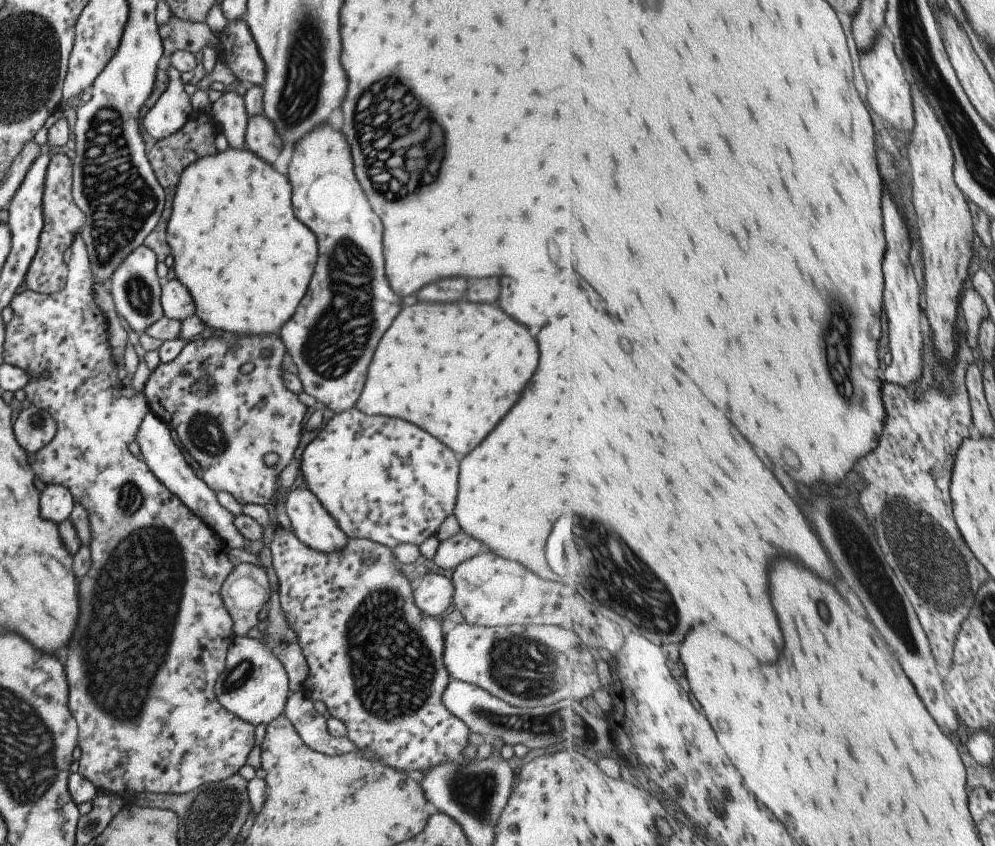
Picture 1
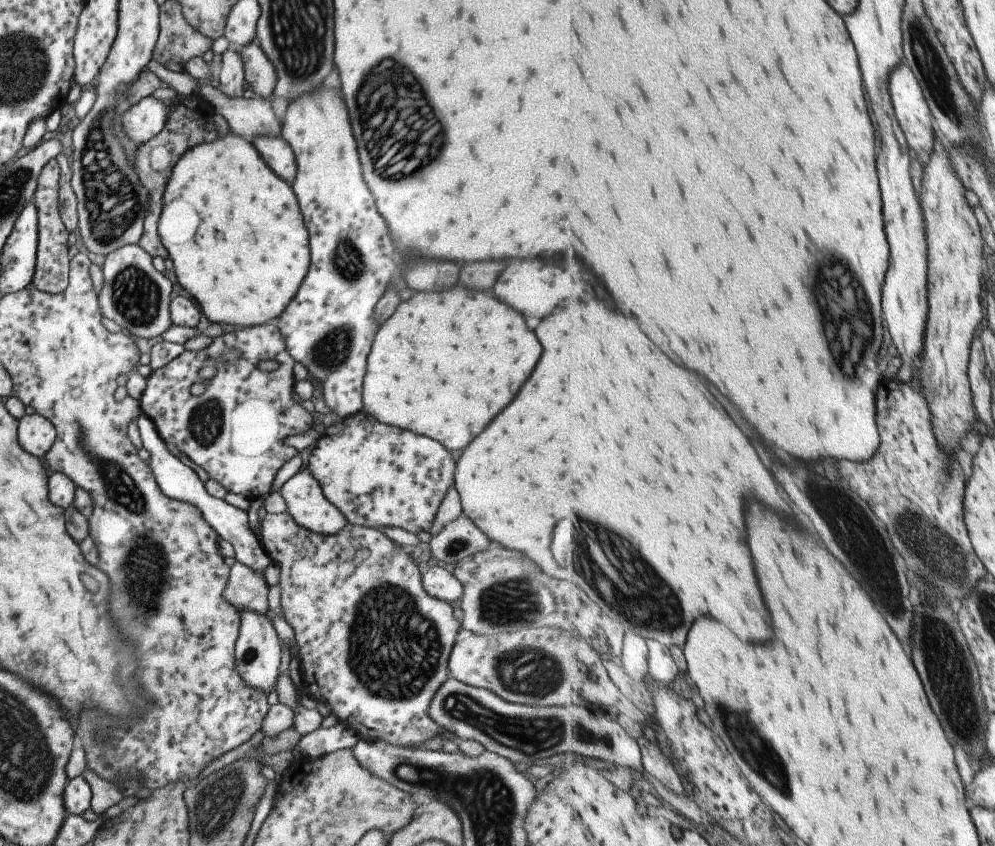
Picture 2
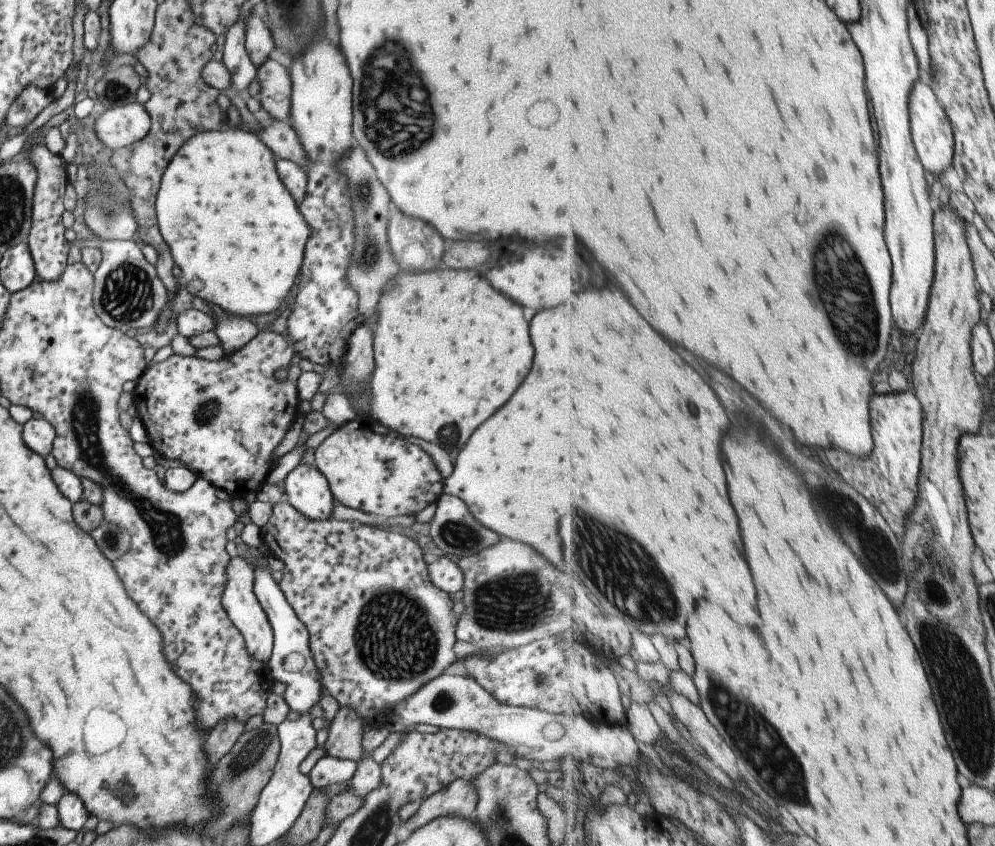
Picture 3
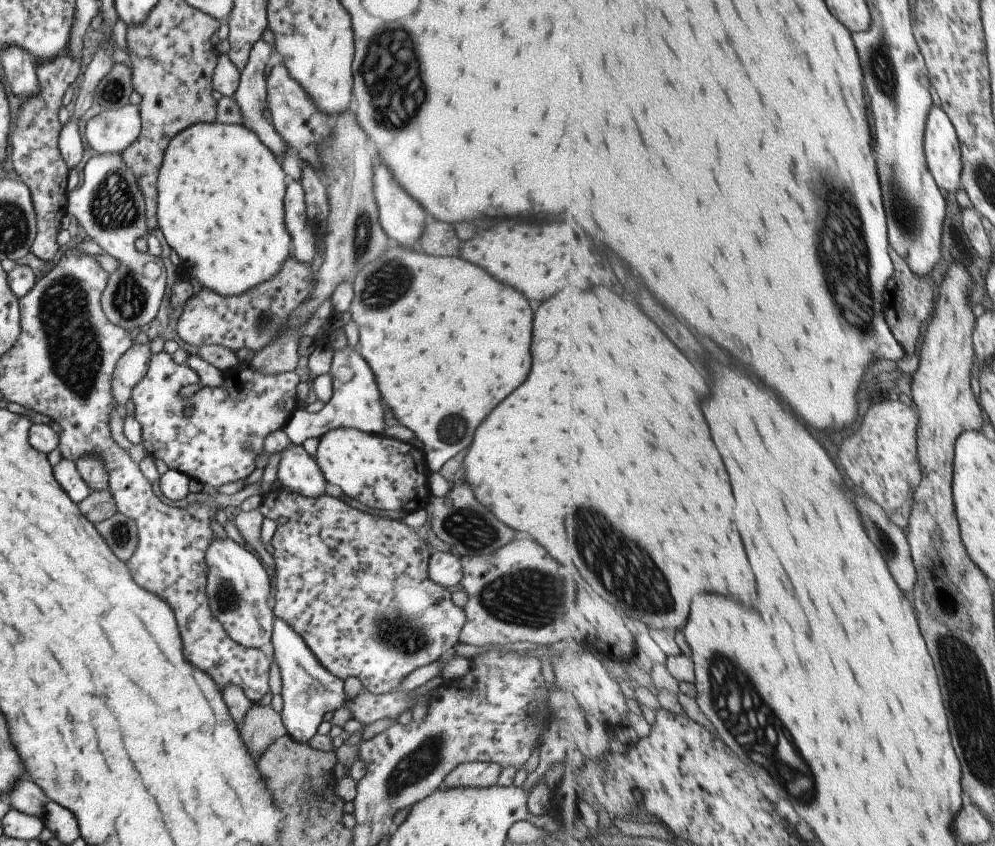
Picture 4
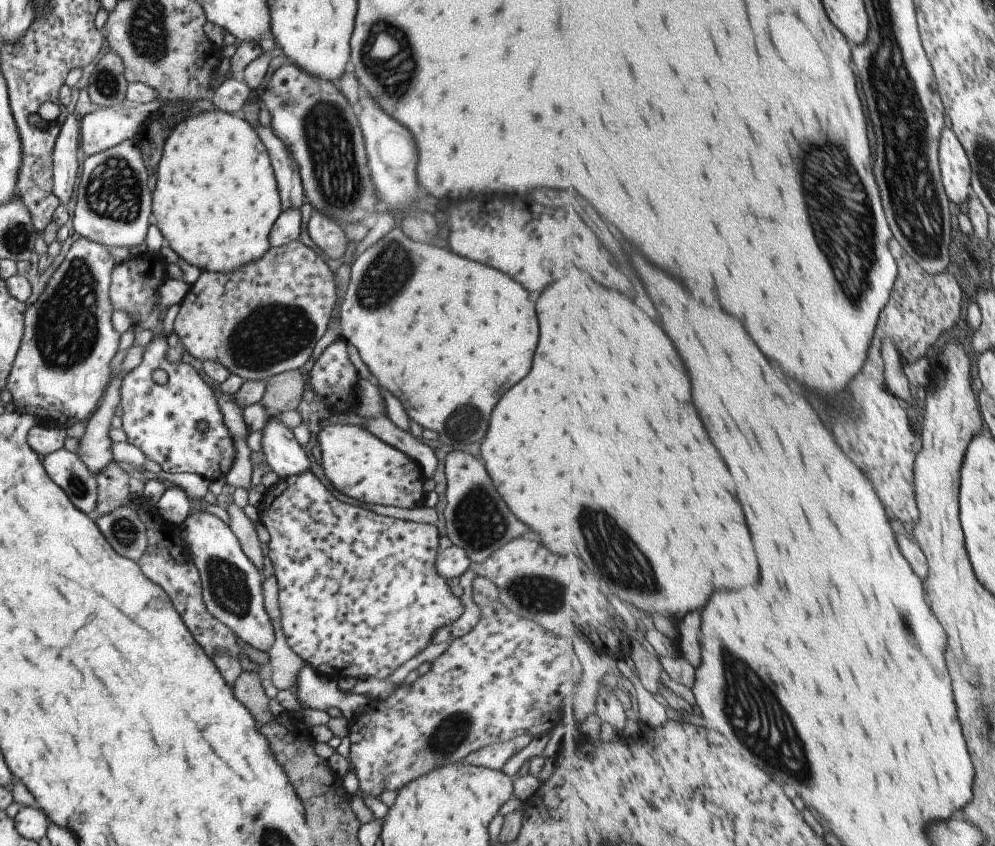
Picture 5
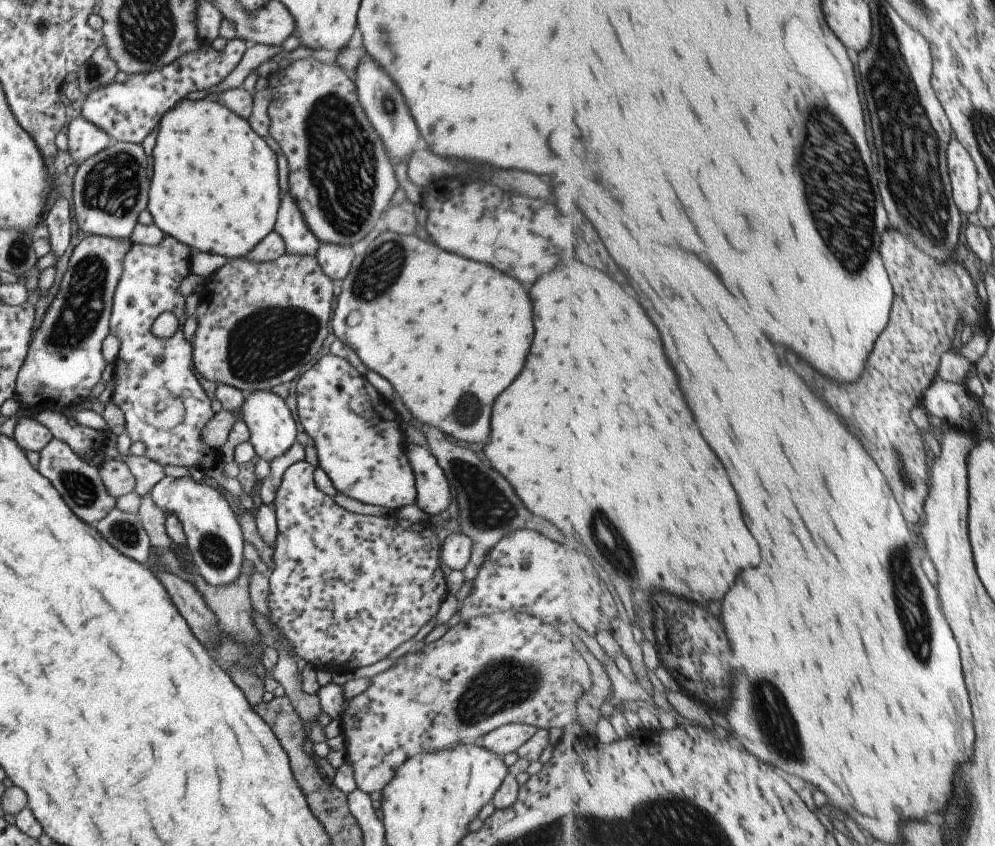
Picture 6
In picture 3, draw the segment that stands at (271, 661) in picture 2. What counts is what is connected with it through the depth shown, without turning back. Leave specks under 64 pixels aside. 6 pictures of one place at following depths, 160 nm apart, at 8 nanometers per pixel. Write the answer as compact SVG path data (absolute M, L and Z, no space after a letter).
M237 555L229 558L229 564L225 566L225 576L227 580L225 580L225 588L221 594L221 606L225 608L231 624L241 634L245 652L253 660L267 663L271 650L273 650L273 632L257 598L253 596L253 568L241 555Z

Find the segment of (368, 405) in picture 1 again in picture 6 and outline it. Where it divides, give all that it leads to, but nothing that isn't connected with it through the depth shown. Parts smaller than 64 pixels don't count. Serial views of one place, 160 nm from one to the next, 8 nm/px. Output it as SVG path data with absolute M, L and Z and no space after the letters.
M383 230L375 233L373 240L366 243L366 247L359 255L355 255L350 262L347 274L341 279L341 286L335 308L331 314L331 332L339 342L343 342L358 356L364 366L382 376L393 388L394 395L401 404L422 423L438 428L443 434L453 436L463 442L480 442L488 440L490 435L490 410L495 396L513 382L513 378L519 374L523 360L527 356L531 338L533 338L533 326L531 326L531 304L527 298L525 288L511 276L501 274L499 270L473 262L467 258L459 258L455 254L449 254L431 242L419 240L417 236L403 236L391 231Z

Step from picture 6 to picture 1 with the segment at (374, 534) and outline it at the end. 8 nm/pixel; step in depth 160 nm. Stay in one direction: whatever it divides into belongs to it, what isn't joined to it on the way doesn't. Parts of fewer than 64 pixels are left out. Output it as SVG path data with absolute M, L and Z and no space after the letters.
M277 524L273 531L273 537L271 538L271 542L269 542L269 550L272 558L272 567L275 572L275 576L277 577L277 586L278 586L278 603L280 604L282 613L284 614L285 622L288 624L288 627L290 629L294 630L294 633L296 634L296 641L299 645L299 648L301 649L301 654L303 655L303 658L306 662L307 667L307 674L305 677L305 680L302 684L302 691L307 696L307 698L314 701L322 702L326 706L326 710L329 713L329 716L334 721L341 721L346 728L346 737L359 749L362 751L367 751L368 753L373 753L377 758L377 762L387 765L388 767L391 767L392 769L395 769L399 772L405 772L407 775L414 775L415 772L419 772L422 774L423 771L426 771L429 767L435 766L437 763L440 763L441 761L455 761L456 763L466 763L467 761L470 761L471 758L464 759L461 756L461 749L468 745L467 743L467 734L470 732L470 730L466 727L466 724L463 724L461 722L461 719L457 718L455 715L452 715L442 703L441 693L443 692L443 689L448 685L448 682L450 681L450 676L448 675L448 672L446 671L446 668L444 667L443 661L442 661L442 654L444 649L444 630L447 626L446 622L439 621L439 618L432 617L426 614L423 614L421 610L417 608L417 605L414 603L413 597L412 597L412 590L413 587L410 587L410 582L407 581L407 578L403 575L401 571L394 565L394 555L392 554L390 548L387 548L387 546L383 546L382 544L379 544L378 542L373 542L367 539L362 538L346 538L346 543L339 549L330 553L322 553L316 550L313 550L312 548L309 548L308 546L305 546L305 543L302 543L294 534L291 528L286 529L281 527L279 524Z

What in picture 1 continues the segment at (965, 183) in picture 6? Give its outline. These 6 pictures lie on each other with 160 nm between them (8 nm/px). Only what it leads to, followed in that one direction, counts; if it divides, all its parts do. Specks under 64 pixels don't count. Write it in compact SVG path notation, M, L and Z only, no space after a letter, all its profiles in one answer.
M880 34L876 45L871 50L864 53L859 51L858 56L859 67L867 84L867 97L871 108L895 129L911 134L916 128L912 83L909 82L903 60L897 54L890 35Z

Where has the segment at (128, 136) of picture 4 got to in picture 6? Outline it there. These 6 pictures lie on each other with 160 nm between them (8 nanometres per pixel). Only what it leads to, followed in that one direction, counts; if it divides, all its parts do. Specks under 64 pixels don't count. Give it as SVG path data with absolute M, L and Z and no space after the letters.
M79 116L63 129L67 137L67 154L71 160L82 163L110 144L110 138L102 130Z

